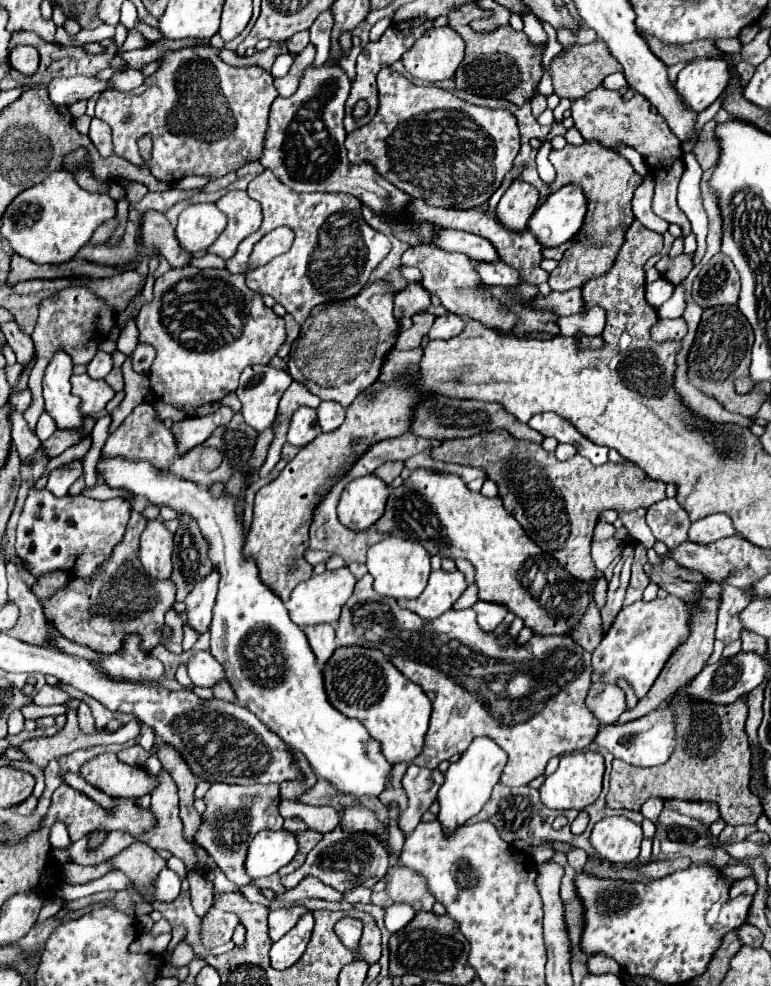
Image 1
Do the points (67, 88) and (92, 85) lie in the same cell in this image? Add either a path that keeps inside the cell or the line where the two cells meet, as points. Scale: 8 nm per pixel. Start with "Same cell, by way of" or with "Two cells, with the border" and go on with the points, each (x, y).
Same cell, by way of (80, 85)

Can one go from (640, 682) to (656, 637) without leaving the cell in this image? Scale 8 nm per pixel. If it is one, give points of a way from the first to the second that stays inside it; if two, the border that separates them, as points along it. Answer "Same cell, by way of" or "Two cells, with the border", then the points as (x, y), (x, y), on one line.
Same cell, by way of (646, 651)

